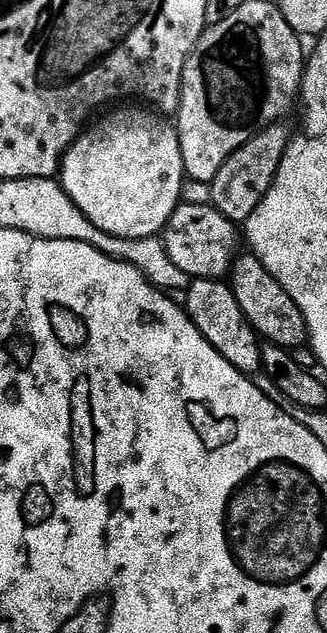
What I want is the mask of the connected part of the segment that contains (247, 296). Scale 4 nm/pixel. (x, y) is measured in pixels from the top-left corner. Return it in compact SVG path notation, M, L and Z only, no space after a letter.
M251 255L237 256L230 270L230 284L238 299L238 307L244 317L265 342L279 345L282 349L297 351L309 344L308 325L304 321L302 311L286 295L284 288L262 267L257 257Z

